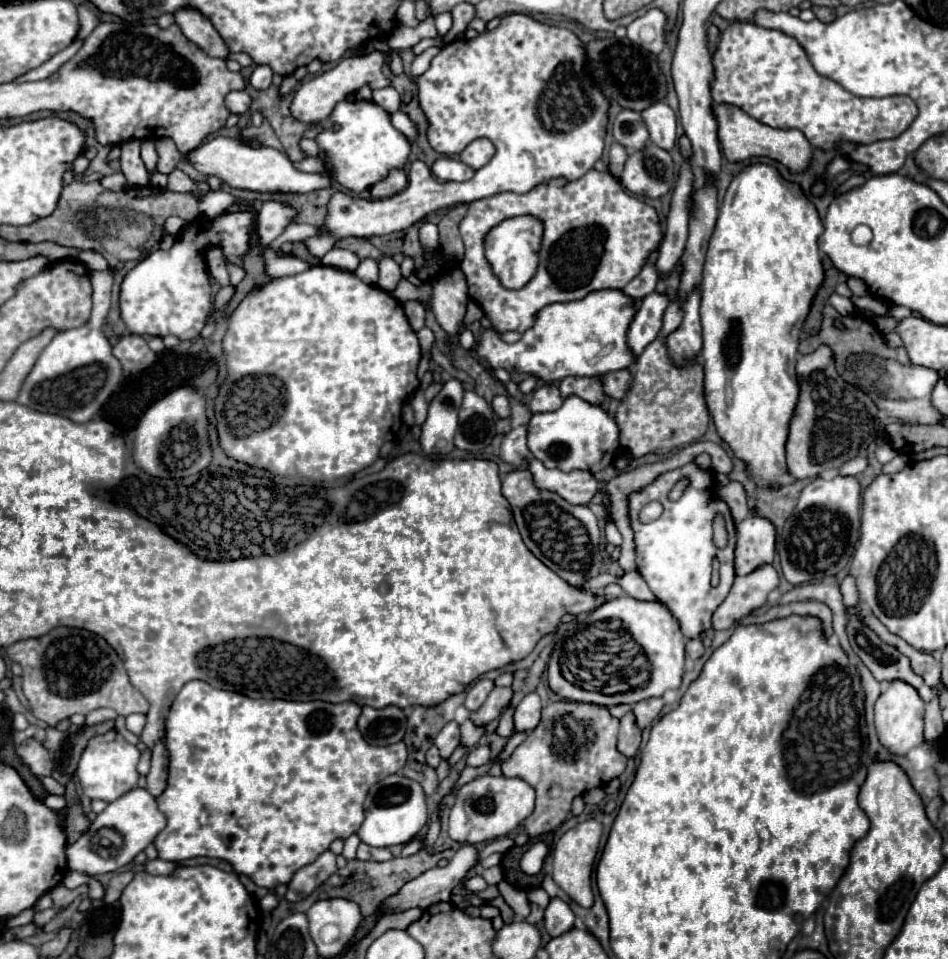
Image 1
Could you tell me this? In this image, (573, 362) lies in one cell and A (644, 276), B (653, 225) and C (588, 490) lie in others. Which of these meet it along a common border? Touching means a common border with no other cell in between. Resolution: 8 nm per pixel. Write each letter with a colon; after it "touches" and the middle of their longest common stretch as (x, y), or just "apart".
A: touches (627, 295)
B: touches (566, 302)
C: apart

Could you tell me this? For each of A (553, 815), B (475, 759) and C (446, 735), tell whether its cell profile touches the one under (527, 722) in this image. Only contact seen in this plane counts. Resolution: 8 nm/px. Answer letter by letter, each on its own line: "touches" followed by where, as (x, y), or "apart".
A: touches (540, 718)
B: apart
C: apart

